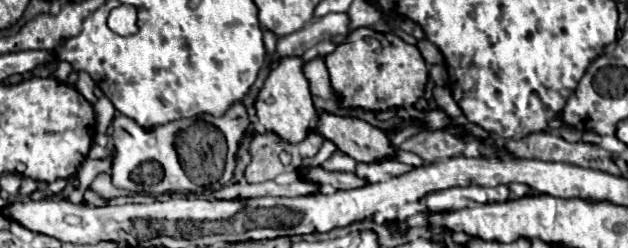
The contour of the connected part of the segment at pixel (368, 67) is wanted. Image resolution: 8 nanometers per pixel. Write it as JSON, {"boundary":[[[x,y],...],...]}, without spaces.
{"boundary":[[[368,27],[352,31],[334,53],[326,55],[326,67],[334,93],[344,107],[362,107],[368,111],[384,111],[388,107],[408,107],[424,95],[428,67],[418,47],[404,43],[390,31],[374,31]]]}

